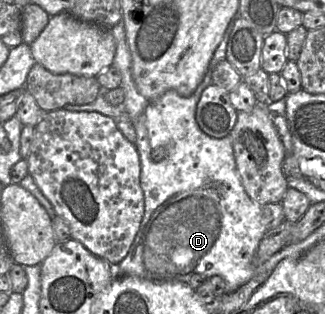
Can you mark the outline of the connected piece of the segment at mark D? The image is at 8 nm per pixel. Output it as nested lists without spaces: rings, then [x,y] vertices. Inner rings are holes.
[[[123,20],[111,28],[115,39],[116,51],[113,64],[121,73],[121,87],[124,90],[124,101],[121,105],[111,105],[104,98],[104,92],[109,89],[100,87],[100,93],[95,101],[82,105],[67,105],[70,111],[96,111],[112,118],[128,115],[136,131],[135,146],[140,157],[140,181],[144,193],[144,215],[139,231],[128,254],[116,266],[118,277],[135,276],[153,282],[182,281],[188,283],[194,274],[200,274],[206,279],[214,275],[221,276],[226,282],[226,293],[232,293],[247,284],[255,275],[265,276],[265,281],[271,275],[279,262],[286,258],[296,258],[302,253],[299,246],[305,241],[289,243],[271,256],[257,270],[253,267],[253,259],[264,234],[262,206],[253,201],[246,193],[234,156],[230,136],[214,138],[204,133],[196,121],[196,108],[202,92],[208,85],[202,85],[210,77],[211,59],[202,82],[194,93],[188,97],[181,96],[175,90],[168,90],[162,96],[149,102],[142,96],[132,76],[132,59],[128,48]],[[163,147],[166,157],[160,162],[151,159],[152,149]]]

